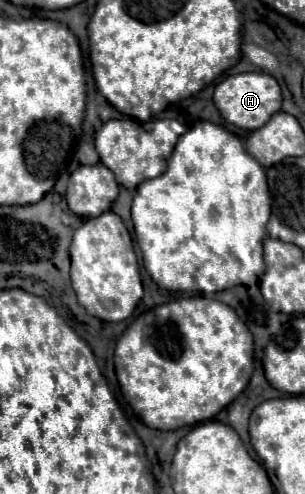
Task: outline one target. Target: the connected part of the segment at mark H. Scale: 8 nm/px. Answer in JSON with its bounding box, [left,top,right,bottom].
[214,73,282,131]

